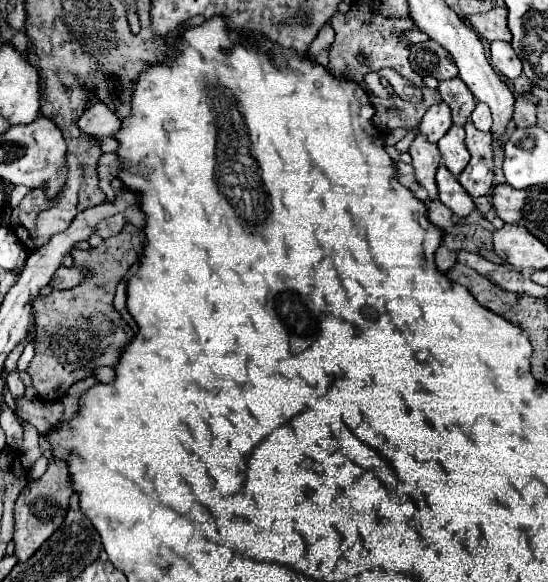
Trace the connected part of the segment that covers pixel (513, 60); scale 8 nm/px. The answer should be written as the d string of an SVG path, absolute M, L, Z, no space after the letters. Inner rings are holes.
M493 42L491 44L491 64L495 70L505 74L509 80L515 80L523 74L523 64L509 42Z

